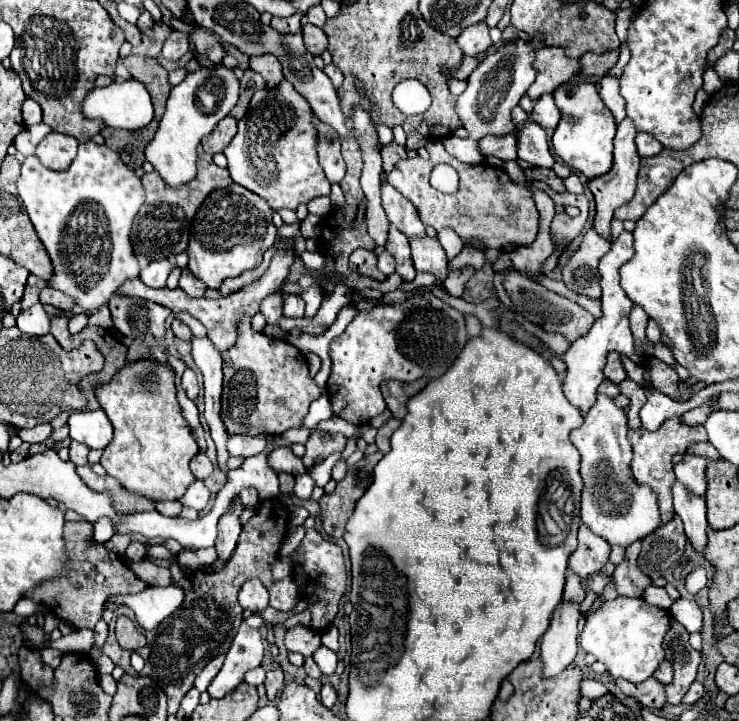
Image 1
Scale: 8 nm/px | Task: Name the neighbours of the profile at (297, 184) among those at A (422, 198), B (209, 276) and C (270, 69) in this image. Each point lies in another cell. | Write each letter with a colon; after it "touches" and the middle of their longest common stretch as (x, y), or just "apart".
A: apart
B: touches (255, 194)
C: touches (275, 85)

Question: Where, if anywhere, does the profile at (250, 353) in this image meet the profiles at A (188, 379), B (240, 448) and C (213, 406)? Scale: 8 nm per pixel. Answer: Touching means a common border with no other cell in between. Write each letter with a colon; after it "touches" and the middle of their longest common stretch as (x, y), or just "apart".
A: apart
B: touches (248, 434)
C: touches (221, 396)

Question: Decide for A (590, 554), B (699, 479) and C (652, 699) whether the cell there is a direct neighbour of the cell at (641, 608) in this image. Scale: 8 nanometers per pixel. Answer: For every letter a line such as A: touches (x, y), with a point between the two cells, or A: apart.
A: apart
B: apart
C: touches (632, 680)

